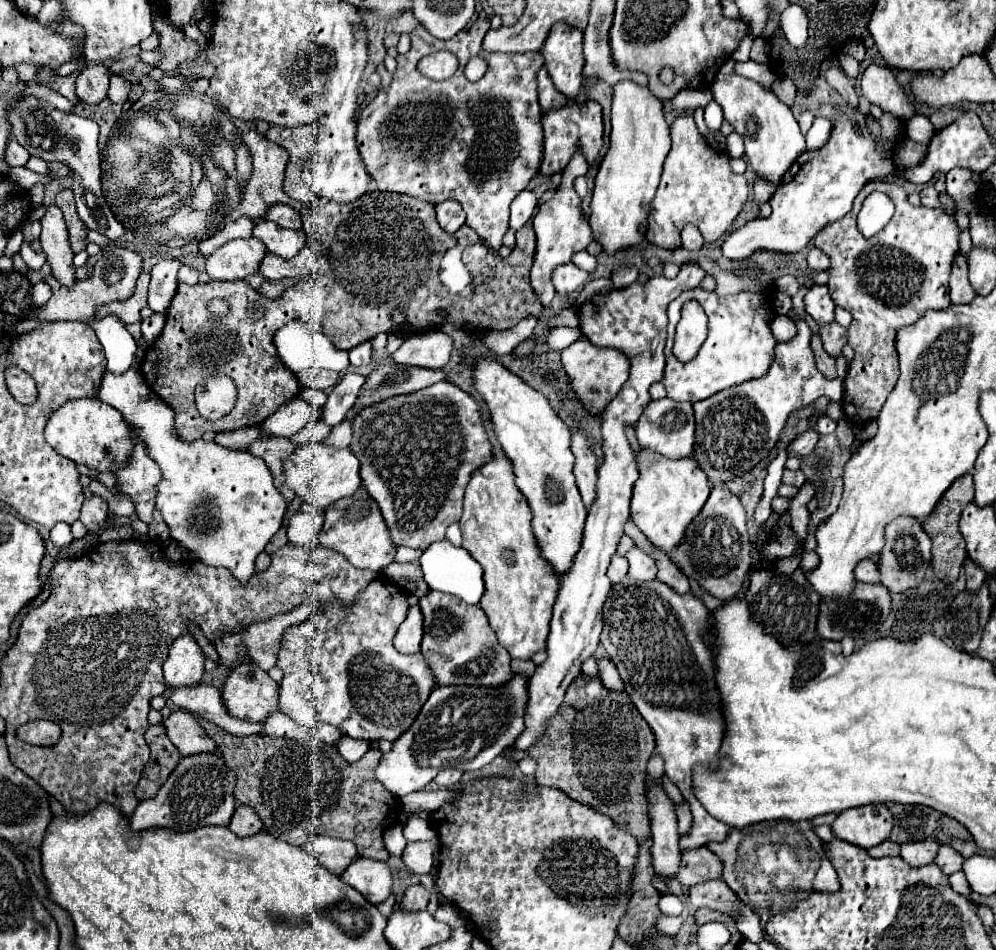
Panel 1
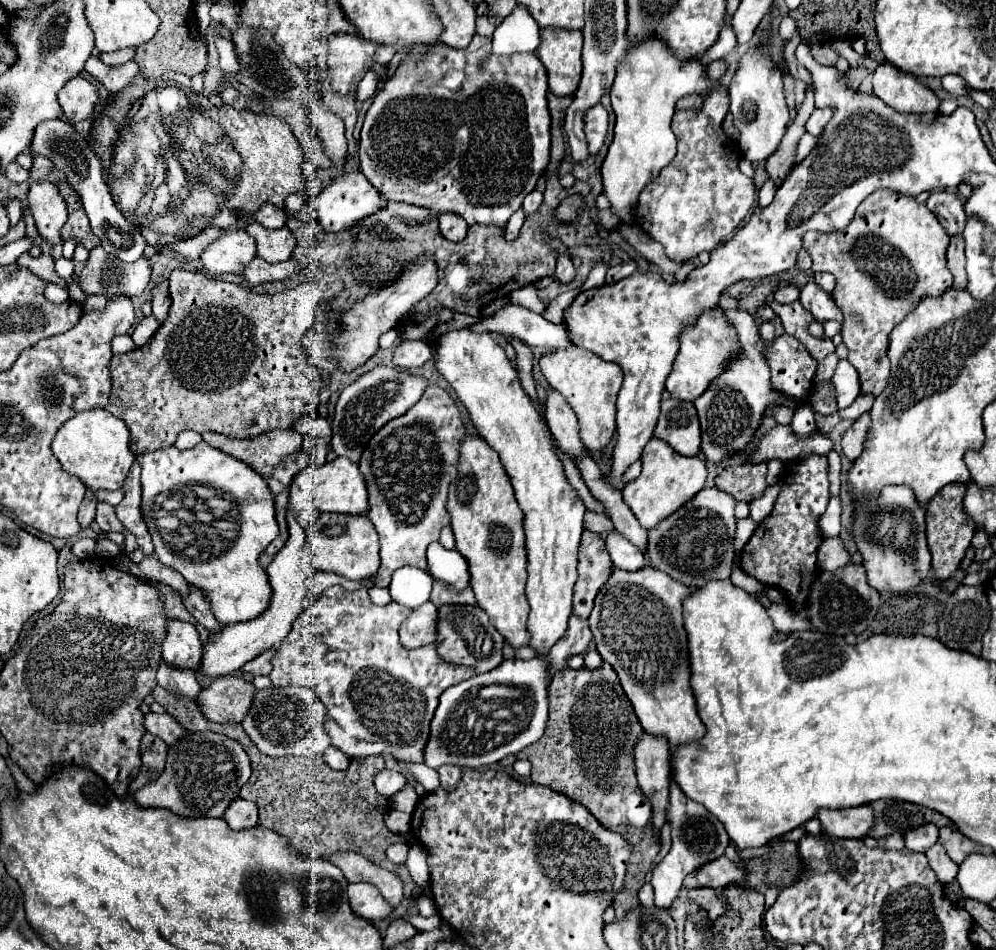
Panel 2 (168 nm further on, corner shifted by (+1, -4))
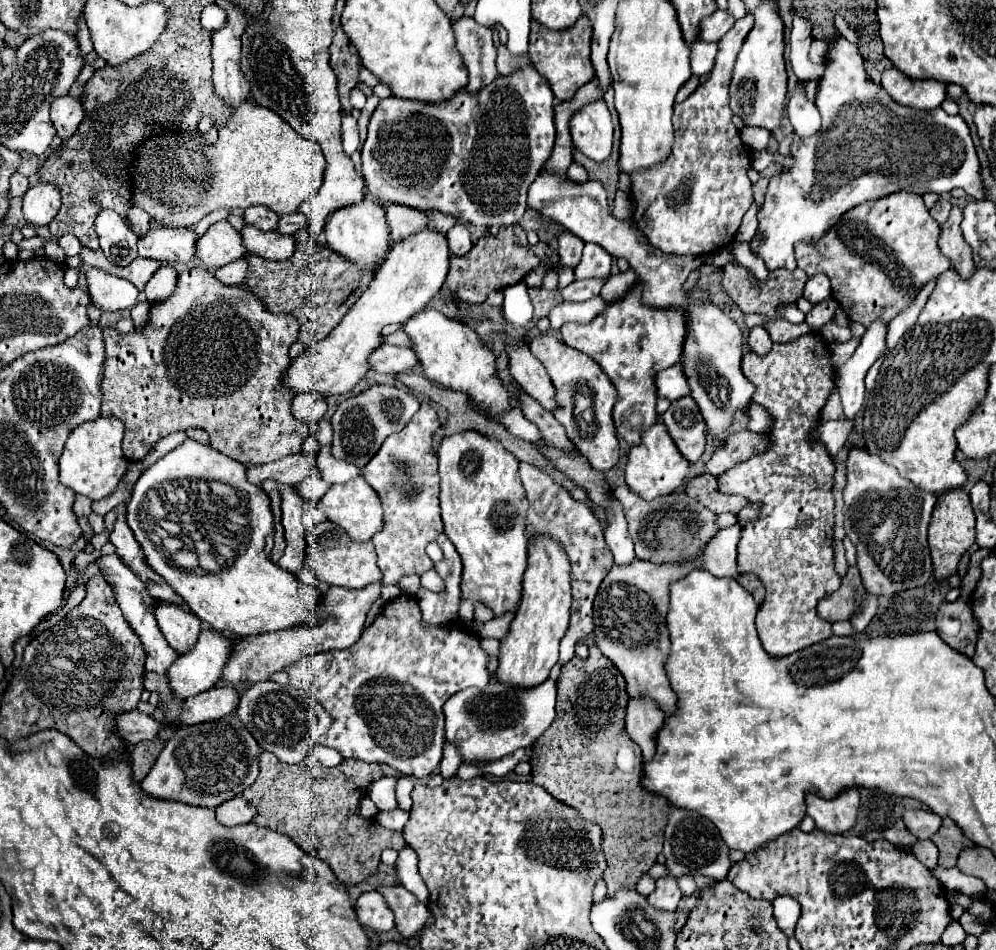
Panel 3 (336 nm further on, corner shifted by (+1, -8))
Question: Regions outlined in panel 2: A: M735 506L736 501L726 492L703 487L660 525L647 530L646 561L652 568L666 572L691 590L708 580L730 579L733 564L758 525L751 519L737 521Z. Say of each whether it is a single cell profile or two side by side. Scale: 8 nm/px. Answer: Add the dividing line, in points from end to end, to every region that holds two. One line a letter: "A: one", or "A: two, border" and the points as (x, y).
A: two, border (738, 521), (735, 525), (735, 534), (732, 542), (733, 551), (737, 556)

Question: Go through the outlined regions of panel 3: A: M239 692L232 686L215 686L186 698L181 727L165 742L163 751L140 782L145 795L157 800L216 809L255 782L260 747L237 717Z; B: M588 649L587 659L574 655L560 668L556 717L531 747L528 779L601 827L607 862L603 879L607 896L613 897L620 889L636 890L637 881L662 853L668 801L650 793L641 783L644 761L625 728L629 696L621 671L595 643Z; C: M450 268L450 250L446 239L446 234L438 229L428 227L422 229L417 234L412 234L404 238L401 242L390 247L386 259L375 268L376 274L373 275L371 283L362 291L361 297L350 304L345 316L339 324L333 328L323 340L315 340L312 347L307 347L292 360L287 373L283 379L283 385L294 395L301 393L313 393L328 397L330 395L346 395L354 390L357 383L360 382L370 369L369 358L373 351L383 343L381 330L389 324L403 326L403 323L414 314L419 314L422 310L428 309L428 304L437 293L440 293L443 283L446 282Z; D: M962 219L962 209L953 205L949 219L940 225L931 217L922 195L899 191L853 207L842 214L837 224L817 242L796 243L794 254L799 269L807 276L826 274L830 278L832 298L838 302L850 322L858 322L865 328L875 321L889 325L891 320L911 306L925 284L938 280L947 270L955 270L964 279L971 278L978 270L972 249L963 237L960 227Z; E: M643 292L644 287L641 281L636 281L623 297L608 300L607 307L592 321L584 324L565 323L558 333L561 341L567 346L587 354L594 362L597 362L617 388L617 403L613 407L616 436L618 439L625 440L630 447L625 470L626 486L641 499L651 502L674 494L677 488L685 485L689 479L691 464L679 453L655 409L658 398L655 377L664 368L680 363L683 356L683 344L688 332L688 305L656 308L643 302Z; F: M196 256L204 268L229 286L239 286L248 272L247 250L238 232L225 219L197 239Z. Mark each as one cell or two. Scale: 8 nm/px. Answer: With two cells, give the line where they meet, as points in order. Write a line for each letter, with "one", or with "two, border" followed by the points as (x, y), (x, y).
A: two, border (235, 713), (229, 713), (213, 721), (182, 725)
B: one
C: one
D: two, border (940, 225), (940, 233), (937, 240), (938, 249), (948, 259), (952, 268)
E: two, border (659, 421), (642, 435), (637, 445), (630, 447)
F: two, border (245, 258), (240, 257), (230, 261), (213, 272)

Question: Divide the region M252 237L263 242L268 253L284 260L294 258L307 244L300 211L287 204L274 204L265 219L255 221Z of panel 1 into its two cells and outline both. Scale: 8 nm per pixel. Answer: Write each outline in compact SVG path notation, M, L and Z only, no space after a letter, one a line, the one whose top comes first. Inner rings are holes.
M274 204L265 214L265 219L271 220L284 228L303 229L300 211L294 210L287 204Z
M267 219L255 221L252 237L262 241L268 253L284 260L294 258L307 244L307 236L303 229L284 228Z

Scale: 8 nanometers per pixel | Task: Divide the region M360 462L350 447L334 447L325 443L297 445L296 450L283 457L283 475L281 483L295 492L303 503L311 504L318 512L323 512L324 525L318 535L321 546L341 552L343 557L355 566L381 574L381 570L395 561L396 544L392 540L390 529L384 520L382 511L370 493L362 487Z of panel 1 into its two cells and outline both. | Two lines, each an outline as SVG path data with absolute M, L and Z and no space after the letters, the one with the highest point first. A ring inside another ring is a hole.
M325 443L297 445L296 450L283 457L281 483L295 492L303 503L311 504L318 512L341 498L349 497L362 487L360 462L350 447L334 447Z
M361 487L349 497L341 498L323 512L324 525L318 535L321 546L341 552L355 566L381 574L381 570L395 561L396 544L374 498Z

